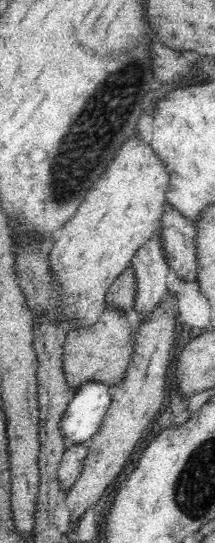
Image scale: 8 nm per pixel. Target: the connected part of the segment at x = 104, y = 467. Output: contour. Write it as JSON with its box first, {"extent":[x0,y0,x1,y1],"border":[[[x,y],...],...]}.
{"extent":[65,217,178,520],"border":[[[163,217],[158,222],[157,230],[143,243],[137,250],[137,255],[133,257],[132,268],[136,276],[137,297],[136,304],[132,309],[132,314],[129,320],[132,323],[132,342],[133,351],[129,355],[129,361],[125,365],[122,380],[119,382],[119,391],[112,396],[110,406],[108,407],[99,431],[90,439],[88,446],[88,454],[84,461],[84,468],[73,486],[73,489],[68,493],[65,503],[70,508],[71,520],[77,520],[89,507],[95,506],[98,508],[98,500],[102,497],[110,483],[114,484],[115,477],[123,471],[123,467],[127,465],[133,449],[139,447],[143,431],[147,429],[147,425],[151,423],[153,416],[165,401],[168,390],[165,388],[167,381],[168,365],[173,359],[171,351],[175,347],[175,327],[178,322],[178,299],[176,293],[169,290],[167,295],[163,296],[166,289],[167,276],[170,272],[169,262],[167,262],[167,253],[164,248],[163,236]]]}

